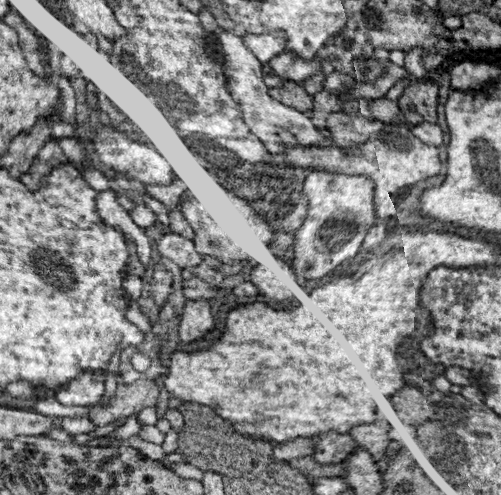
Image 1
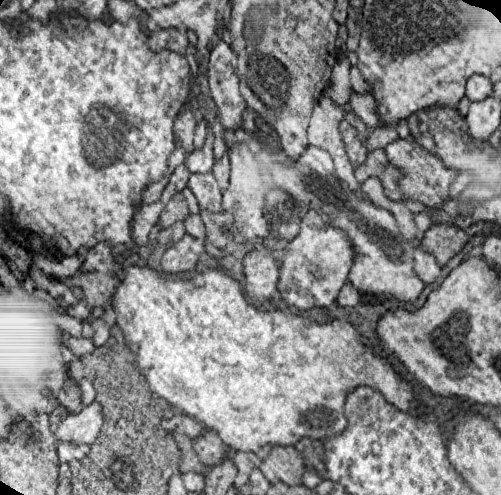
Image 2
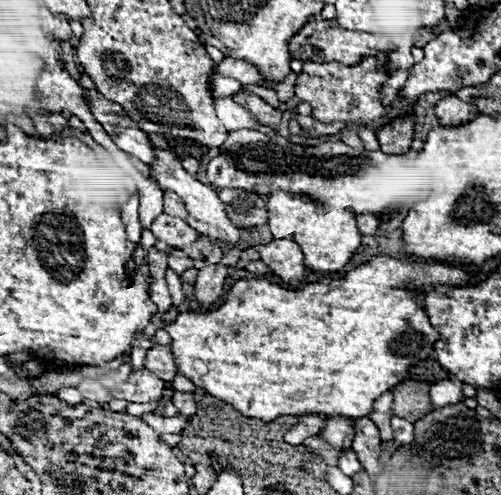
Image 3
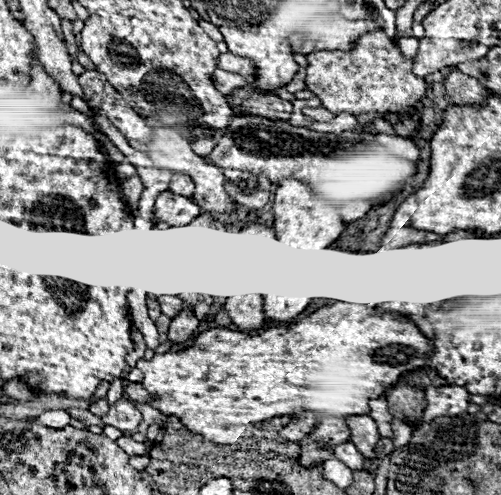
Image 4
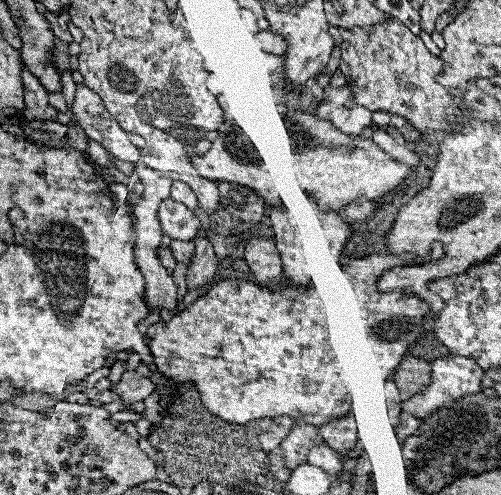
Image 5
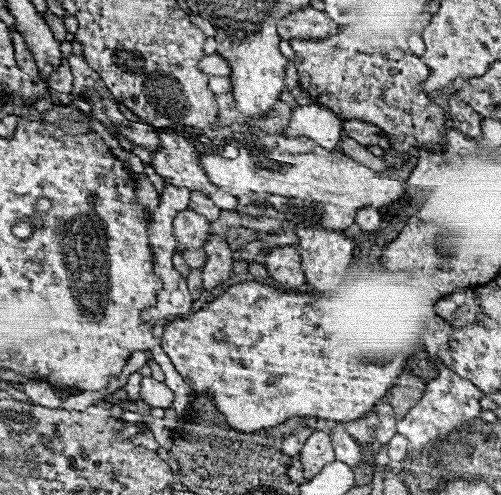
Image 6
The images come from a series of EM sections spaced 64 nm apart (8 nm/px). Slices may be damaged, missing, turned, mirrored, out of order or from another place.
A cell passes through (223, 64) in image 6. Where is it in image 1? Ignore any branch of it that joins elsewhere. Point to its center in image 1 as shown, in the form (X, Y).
(293, 70)

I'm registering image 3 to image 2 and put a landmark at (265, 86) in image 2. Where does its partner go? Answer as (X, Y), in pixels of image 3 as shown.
(158, 111)

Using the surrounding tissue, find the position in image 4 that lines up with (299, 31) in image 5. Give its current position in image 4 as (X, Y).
(258, 57)

